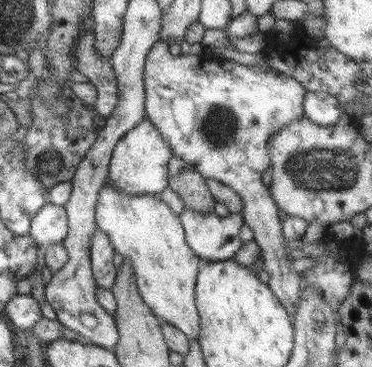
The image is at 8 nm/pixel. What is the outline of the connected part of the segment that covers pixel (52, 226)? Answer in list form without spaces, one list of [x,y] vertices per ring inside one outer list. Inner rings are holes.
[[[52,202],[42,208],[31,224],[31,235],[37,247],[43,251],[50,246],[64,243],[69,232],[69,214],[66,207]]]

